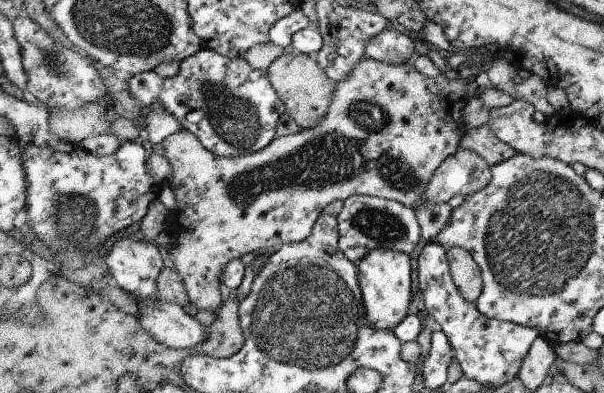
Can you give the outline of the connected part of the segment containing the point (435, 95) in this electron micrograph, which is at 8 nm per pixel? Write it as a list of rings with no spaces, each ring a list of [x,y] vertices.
[[[366,57],[359,62],[359,66],[355,70],[351,70],[351,76],[347,76],[343,82],[335,83],[335,96],[334,101],[331,102],[331,108],[327,110],[327,114],[321,118],[319,126],[315,124],[313,128],[309,130],[300,130],[295,134],[276,137],[274,141],[270,143],[266,148],[259,150],[252,154],[245,154],[244,156],[218,156],[212,154],[209,150],[203,147],[201,140],[197,136],[193,135],[186,129],[181,129],[167,138],[161,140],[161,146],[163,146],[163,155],[169,160],[171,168],[173,168],[173,174],[171,178],[167,180],[170,187],[173,188],[173,194],[177,198],[177,202],[170,204],[168,223],[168,231],[172,237],[175,238],[175,245],[167,253],[167,258],[170,260],[170,266],[179,272],[183,283],[186,284],[187,294],[189,294],[190,303],[193,306],[197,306],[199,310],[214,311],[225,302],[220,292],[220,286],[222,283],[223,270],[235,259],[246,260],[251,253],[255,253],[262,248],[267,251],[276,251],[280,247],[291,246],[292,244],[297,246],[305,243],[308,238],[314,234],[318,218],[323,214],[323,210],[327,206],[333,204],[333,202],[339,200],[346,200],[353,195],[369,195],[373,197],[380,197],[391,201],[401,202],[404,206],[413,208],[417,211],[419,224],[423,228],[423,239],[426,242],[434,241],[439,234],[449,225],[450,218],[453,216],[453,210],[447,203],[431,204],[427,200],[427,186],[434,179],[434,175],[441,168],[442,164],[447,158],[456,154],[460,149],[462,138],[469,134],[466,126],[462,120],[461,110],[463,110],[463,102],[455,102],[453,104],[451,100],[451,92],[455,94],[458,88],[465,90],[470,80],[463,78],[447,78],[446,74],[440,74],[437,78],[429,78],[417,72],[413,62],[407,62],[407,64],[401,64],[401,66],[395,66],[395,64],[383,64],[383,62],[377,62],[369,57]]]

